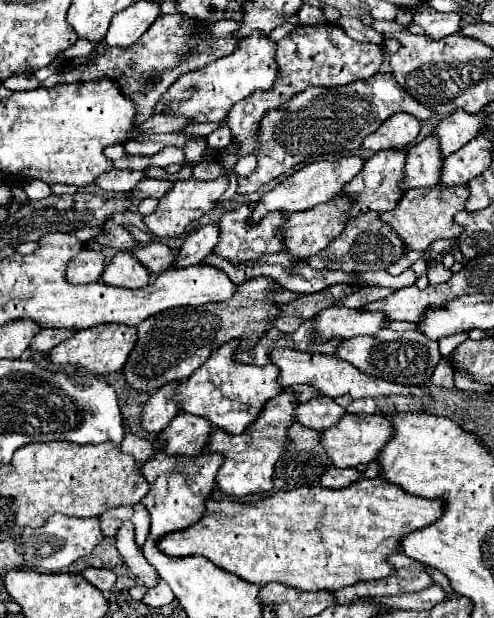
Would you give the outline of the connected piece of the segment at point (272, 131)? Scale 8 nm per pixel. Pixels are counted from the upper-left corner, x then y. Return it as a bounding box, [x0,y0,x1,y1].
[237,72,433,194]

